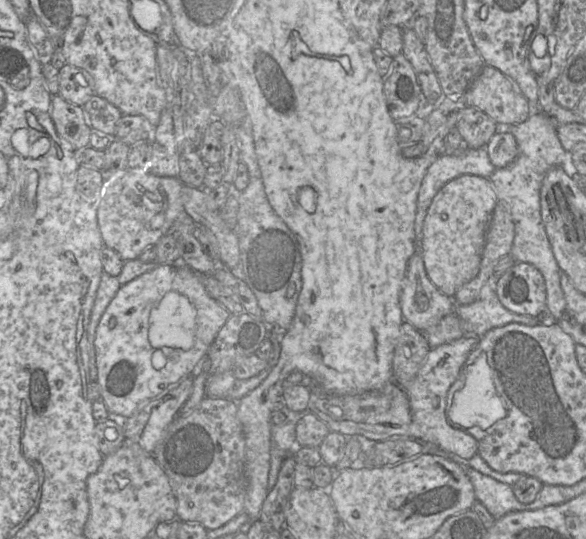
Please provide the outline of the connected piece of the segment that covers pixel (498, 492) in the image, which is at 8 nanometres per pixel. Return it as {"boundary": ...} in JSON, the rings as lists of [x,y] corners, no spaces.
{"boundary":[[[468,464],[462,468],[473,485],[477,501],[483,504],[494,519],[512,511],[526,511],[525,504],[518,501],[511,486],[474,470]]]}

